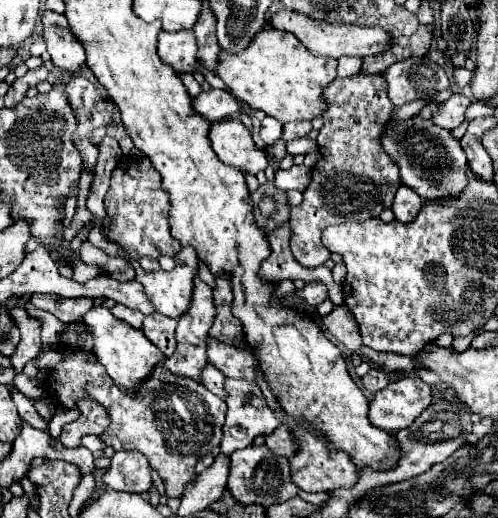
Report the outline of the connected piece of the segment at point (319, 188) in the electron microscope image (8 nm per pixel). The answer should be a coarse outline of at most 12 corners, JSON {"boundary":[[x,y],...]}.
{"boundary":[[384,78],[324,88],[322,160],[290,212],[304,268],[326,226],[392,206],[400,170],[380,148]]}

